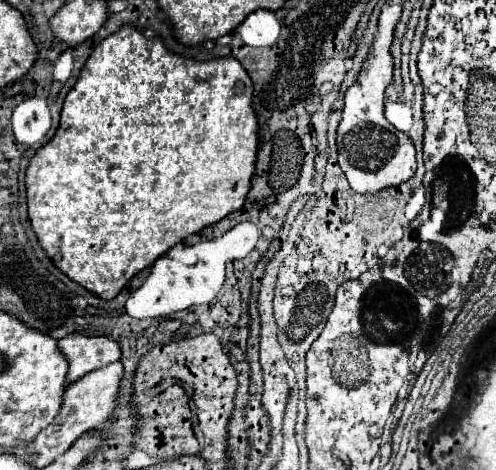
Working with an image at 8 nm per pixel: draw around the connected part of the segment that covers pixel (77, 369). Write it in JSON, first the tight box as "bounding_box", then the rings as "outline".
{"bounding_box":[57,334,121,384],"outline":[[[69,334],[57,342],[57,348],[65,354],[69,362],[67,372],[67,384],[81,380],[85,374],[103,368],[111,362],[117,362],[121,358],[121,348],[117,342],[105,336],[81,336],[81,334]]]}

